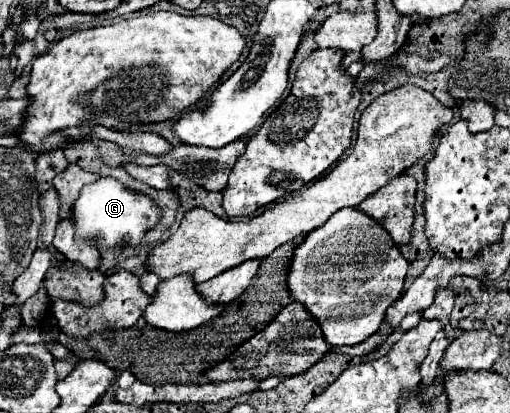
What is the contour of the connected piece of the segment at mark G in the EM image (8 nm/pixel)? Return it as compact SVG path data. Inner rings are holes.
M101 177L81 189L79 199L73 205L73 219L77 239L91 239L93 243L105 243L107 247L135 247L159 221L159 207L147 197L125 189L113 177Z

